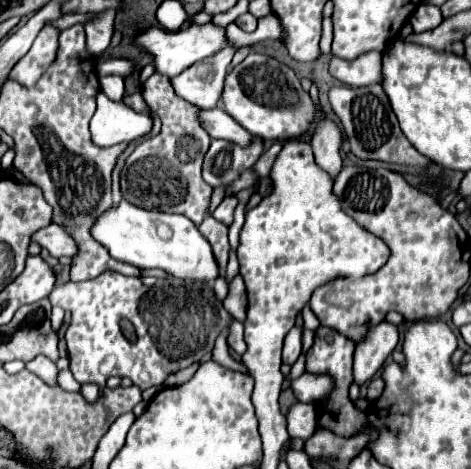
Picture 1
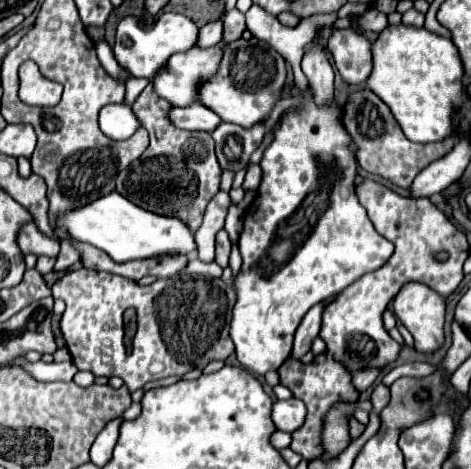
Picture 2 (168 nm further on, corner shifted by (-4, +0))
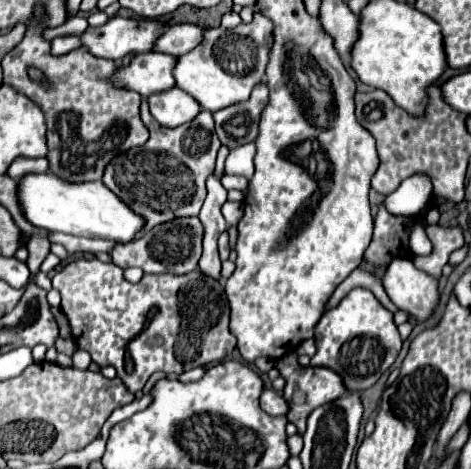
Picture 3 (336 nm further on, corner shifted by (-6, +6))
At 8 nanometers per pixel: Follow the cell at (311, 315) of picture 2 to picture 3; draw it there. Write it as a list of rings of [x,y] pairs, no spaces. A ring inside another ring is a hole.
[[[364,267],[354,269],[354,271],[350,273],[350,277],[346,277],[346,279],[338,285],[338,289],[336,289],[336,291],[334,291],[334,295],[330,297],[330,301],[328,301],[330,305],[328,305],[326,309],[336,307],[336,305],[340,303],[340,299],[342,299],[348,291],[352,291],[354,287],[366,287],[366,289],[370,289],[370,291],[378,297],[378,301],[380,301],[388,311],[396,313],[396,307],[394,307],[394,303],[388,299],[386,291],[384,291],[384,287],[382,287],[380,277],[376,277],[372,271],[368,271],[368,269],[364,269]]]

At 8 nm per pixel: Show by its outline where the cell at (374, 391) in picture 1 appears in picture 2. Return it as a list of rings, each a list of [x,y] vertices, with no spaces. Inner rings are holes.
[[[413,362],[404,365],[397,366],[393,368],[389,373],[387,373],[383,379],[382,383],[387,387],[401,376],[411,376],[415,378],[424,378],[431,375],[436,371],[436,366],[427,362]]]

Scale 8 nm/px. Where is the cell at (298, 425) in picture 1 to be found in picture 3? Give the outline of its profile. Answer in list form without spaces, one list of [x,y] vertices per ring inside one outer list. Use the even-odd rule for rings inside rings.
[[[264,389],[260,395],[260,407],[268,413],[268,415],[286,415],[288,413],[288,403],[284,401],[284,397],[274,391],[274,389]]]

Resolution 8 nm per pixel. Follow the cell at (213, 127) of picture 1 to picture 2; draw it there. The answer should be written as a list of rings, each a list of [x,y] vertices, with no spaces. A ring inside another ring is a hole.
[[[192,103],[188,107],[172,107],[170,119],[180,129],[208,131],[208,133],[212,133],[222,123],[222,119],[202,103]]]

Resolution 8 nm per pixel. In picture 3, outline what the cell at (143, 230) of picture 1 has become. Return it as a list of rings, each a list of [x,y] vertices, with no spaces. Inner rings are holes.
[[[28,173],[16,185],[16,195],[24,217],[38,229],[60,231],[68,235],[94,237],[94,239],[114,239],[128,243],[134,239],[136,231],[144,227],[144,219],[136,215],[128,205],[124,205],[108,187],[100,181],[70,183],[54,177],[54,173]]]

